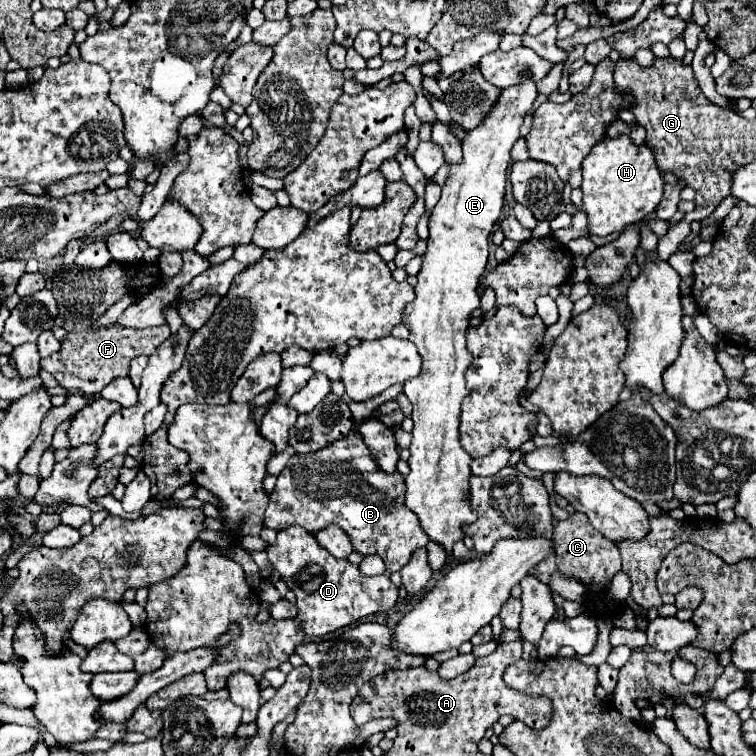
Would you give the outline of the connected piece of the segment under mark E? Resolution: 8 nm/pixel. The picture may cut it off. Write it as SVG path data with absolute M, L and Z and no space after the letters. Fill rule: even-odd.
M528 71L522 73L522 81L514 87L502 89L494 107L490 113L482 119L482 123L466 131L466 137L462 139L462 151L464 159L462 165L452 165L448 179L442 187L442 197L432 209L430 215L430 237L428 237L428 249L422 257L422 269L418 273L418 285L416 299L406 305L404 309L404 325L410 331L410 341L418 347L418 353L424 361L422 373L418 377L412 377L404 383L404 393L412 403L412 445L410 445L410 473L406 477L406 507L414 511L420 519L422 529L426 535L442 545L448 555L452 555L452 547L456 541L464 539L464 525L470 525L476 521L476 511L470 505L470 463L472 457L464 451L460 443L460 403L470 393L466 389L464 373L472 361L468 349L466 349L466 329L468 321L474 309L480 305L478 295L478 281L486 269L488 263L488 235L494 227L494 223L500 217L502 203L504 203L504 187L506 187L506 169L510 163L510 149L520 139L520 125L524 121L524 115L532 109L534 99L538 97L536 81L530 77Z

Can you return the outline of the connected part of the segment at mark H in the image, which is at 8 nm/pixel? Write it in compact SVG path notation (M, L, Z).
M606 137L582 161L582 191L582 209L588 215L588 231L606 237L628 225L640 223L650 215L662 199L664 181L656 159L652 157L652 149L646 145L634 145L630 137Z

